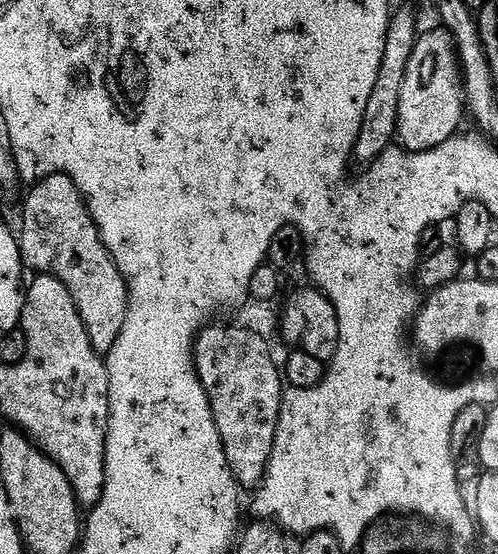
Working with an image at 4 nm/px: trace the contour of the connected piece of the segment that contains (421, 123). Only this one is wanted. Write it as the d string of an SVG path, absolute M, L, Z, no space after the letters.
M441 51L434 59L434 70L426 75L430 92L422 100L406 100L400 91L397 143L405 151L416 153L430 151L459 135L462 119L467 119L468 105L463 93L463 78L459 59L454 52Z

